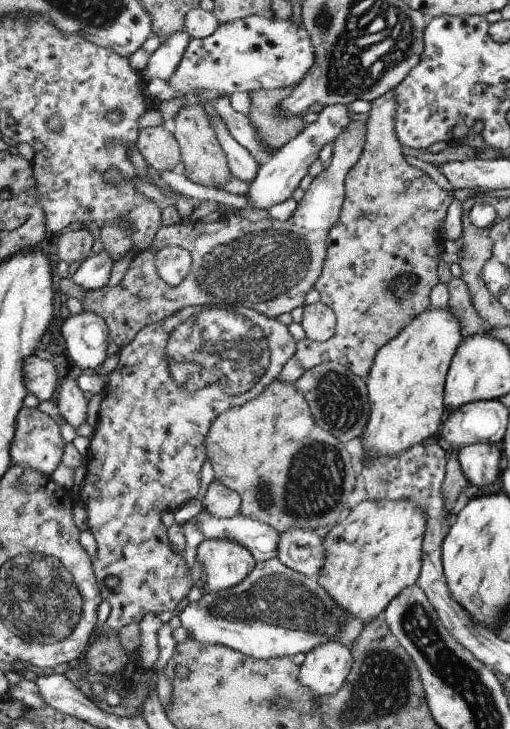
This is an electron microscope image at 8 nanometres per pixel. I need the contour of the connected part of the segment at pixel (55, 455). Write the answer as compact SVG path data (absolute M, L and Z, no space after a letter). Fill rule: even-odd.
M23 407L18 412L16 421L16 438L14 438L11 450L12 465L35 469L51 476L64 455L64 440L60 436L60 426L48 414L40 412L35 407Z

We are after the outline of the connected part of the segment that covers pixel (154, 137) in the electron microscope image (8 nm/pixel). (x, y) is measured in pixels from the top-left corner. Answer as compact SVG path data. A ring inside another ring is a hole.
M164 126L142 129L136 149L159 174L181 168L181 146Z

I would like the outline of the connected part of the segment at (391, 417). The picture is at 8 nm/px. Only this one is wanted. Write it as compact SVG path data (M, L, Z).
M432 307L378 350L365 379L371 412L360 436L363 456L396 457L439 433L446 413L445 379L463 338L459 321L448 308Z

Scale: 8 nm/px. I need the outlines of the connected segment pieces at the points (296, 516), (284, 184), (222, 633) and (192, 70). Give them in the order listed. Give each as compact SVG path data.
M279 379L274 380L257 398L245 404L231 407L228 411L223 411L218 416L217 421L213 423L213 426L210 426L209 437L206 438L206 451L209 452L206 457L214 469L215 480L241 497L240 515L272 526L279 534L291 527L303 527L304 529L330 528L350 511L346 501L355 489L356 473L351 462L354 456L348 453L344 443L316 424L304 396L297 390L294 383L286 383Z
M341 103L326 106L316 122L304 128L297 138L290 140L283 148L276 150L270 160L259 166L257 176L250 184L250 190L245 195L249 199L250 206L268 209L290 199L300 182L309 175L310 166L319 159L321 149L328 144L333 144L351 124L351 113L349 106Z
M277 557L256 562L254 570L243 582L227 590L206 593L198 602L188 603L178 616L190 638L203 644L223 645L245 656L263 660L292 658L300 653L306 655L329 641L352 647L365 626L361 619L351 616L341 608L316 578L306 577L287 568Z
M249 15L241 20L220 23L216 31L207 38L192 39L184 52L176 73L170 81L166 81L166 86L183 93L192 89L201 89L218 90L223 95L250 94L260 90L289 91L304 81L306 74L312 69L315 59L315 49L309 31L303 26L303 23L296 24L293 22L292 16L288 19L282 19L278 16Z

